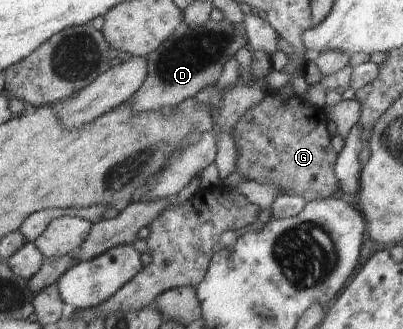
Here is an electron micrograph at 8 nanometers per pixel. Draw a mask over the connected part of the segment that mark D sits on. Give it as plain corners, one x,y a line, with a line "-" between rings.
208,20
200,27
188,27
181,23
168,39
165,39
147,58
148,69
144,83
138,87
131,98
134,113
173,109
208,85
215,85
227,61
235,57
242,47
247,47
245,33
240,27
226,20

